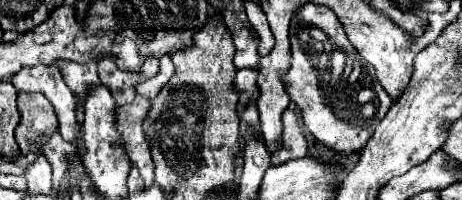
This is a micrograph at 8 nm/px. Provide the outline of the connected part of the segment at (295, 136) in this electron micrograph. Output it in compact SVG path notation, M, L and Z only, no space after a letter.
M286 108L282 122L284 122L284 146L280 152L272 154L272 164L282 164L292 158L304 158L308 150L308 140L304 136L304 130L298 122L296 112Z

